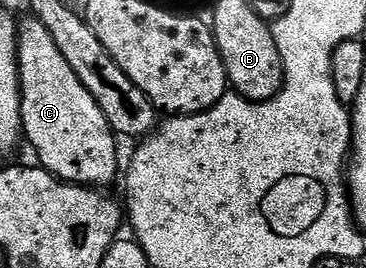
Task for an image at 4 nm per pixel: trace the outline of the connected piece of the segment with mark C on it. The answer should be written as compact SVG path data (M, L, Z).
M34 17L20 20L17 29L17 72L21 78L21 129L24 138L29 139L29 143L33 146L33 151L37 154L36 162L45 170L50 171L54 177L63 180L65 183L77 183L80 187L92 187L94 189L105 189L105 186L112 181L117 175L117 142L118 136L114 134L111 125L107 121L107 117L103 115L103 110L96 104L95 97L91 95L79 81L79 77L75 75L74 69L64 60L63 55L59 51L58 45L52 40L51 33L42 25L40 20Z

